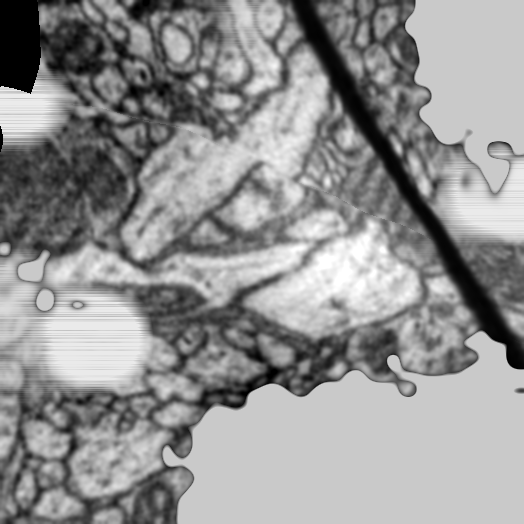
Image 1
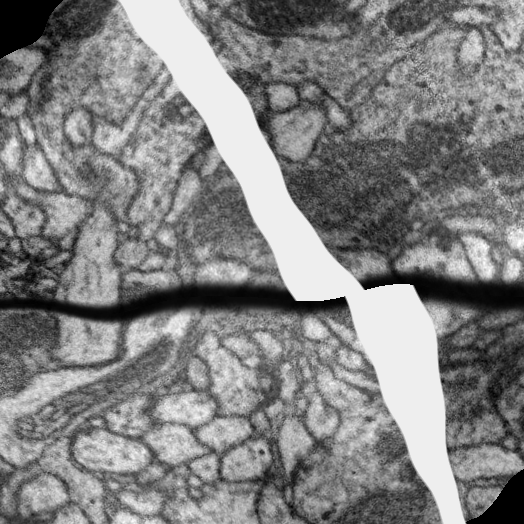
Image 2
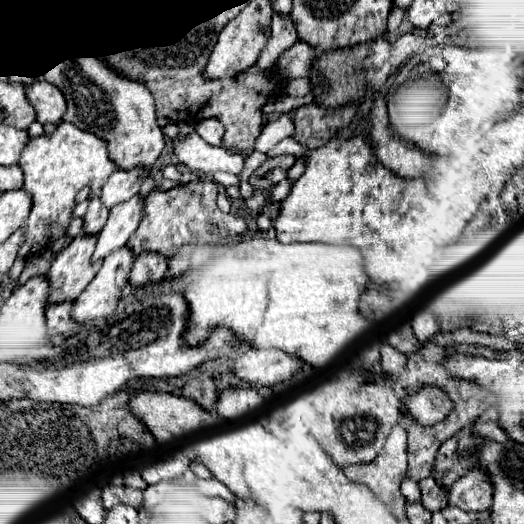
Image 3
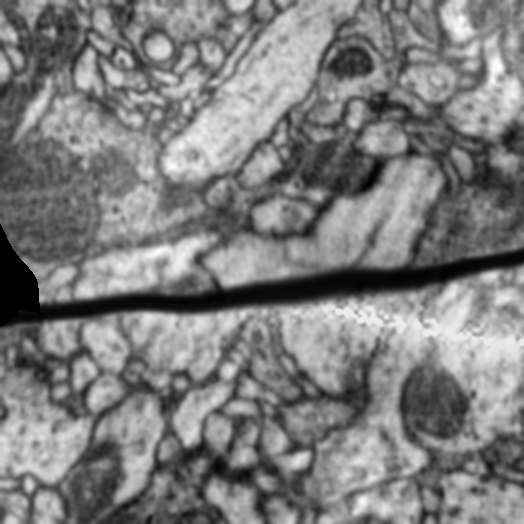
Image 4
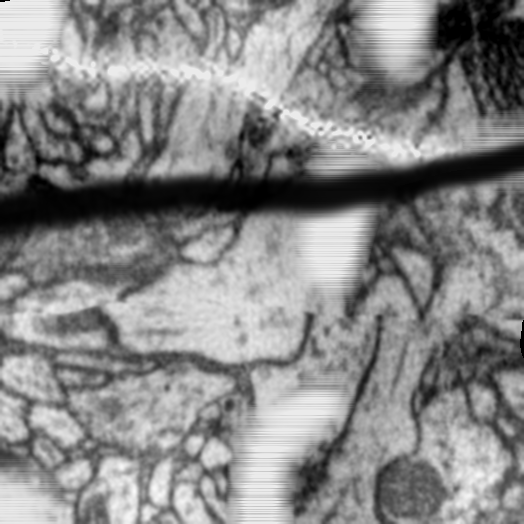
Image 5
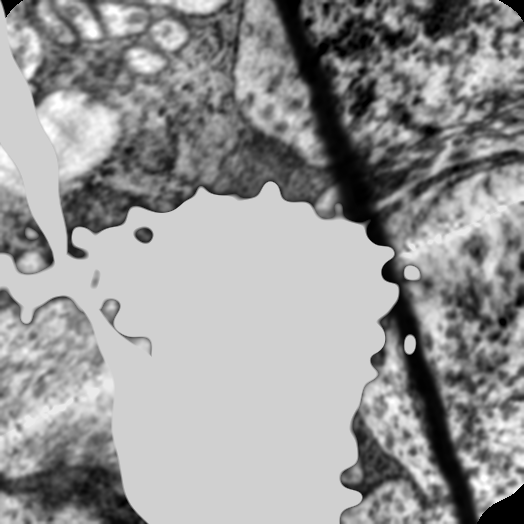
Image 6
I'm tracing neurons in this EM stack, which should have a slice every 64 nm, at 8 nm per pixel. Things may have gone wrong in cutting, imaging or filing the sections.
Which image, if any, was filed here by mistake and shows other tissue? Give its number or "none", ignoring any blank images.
6

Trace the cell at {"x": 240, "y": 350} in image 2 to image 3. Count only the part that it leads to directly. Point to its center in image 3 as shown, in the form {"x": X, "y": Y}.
{"x": 178, "y": 262}

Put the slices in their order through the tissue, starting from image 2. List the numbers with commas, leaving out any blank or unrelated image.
2, 1, 3, 4, 5

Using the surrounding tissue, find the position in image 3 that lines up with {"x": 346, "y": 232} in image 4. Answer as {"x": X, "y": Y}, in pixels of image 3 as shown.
{"x": 313, "y": 348}

